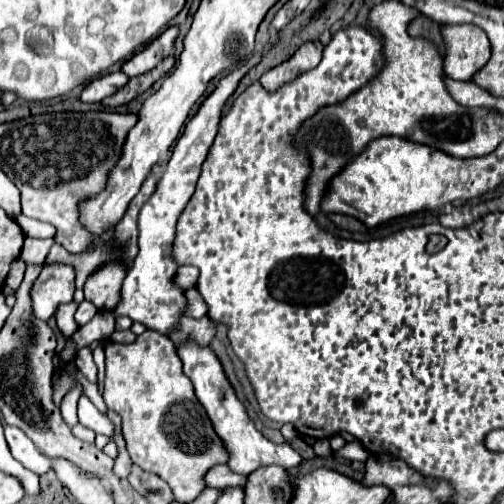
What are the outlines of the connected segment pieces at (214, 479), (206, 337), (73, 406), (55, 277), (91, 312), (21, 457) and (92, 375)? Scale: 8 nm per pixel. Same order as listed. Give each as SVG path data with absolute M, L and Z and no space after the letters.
M215 466L207 472L207 484L211 488L219 488L219 490L237 488L237 486L245 488L245 482L247 482L247 478L233 472L229 466Z
M185 316L181 326L179 326L179 330L173 334L173 340L179 342L179 340L191 336L201 346L207 346L215 338L215 332L217 332L217 326L215 326L215 322L209 316L203 316L203 318L189 318L189 316Z
M77 386L73 392L69 392L63 400L61 400L61 414L63 414L63 420L73 426L77 424L77 400L81 396L81 386Z
M45 264L31 290L35 316L49 320L61 302L73 300L75 270L67 264Z
M83 300L83 302L79 304L79 308L77 308L75 320L77 320L77 324L79 324L79 326L83 326L83 324L87 324L95 314L97 314L95 306L91 306L89 302L85 302L85 300Z
M5 426L5 440L9 444L11 454L29 470L37 472L37 474L45 474L49 470L49 458L45 458L43 454L39 454L39 450L33 446L31 438L15 428L15 426Z
M90 346L83 347L79 350L75 364L89 381L97 383L98 369L93 360L93 354L90 350Z

